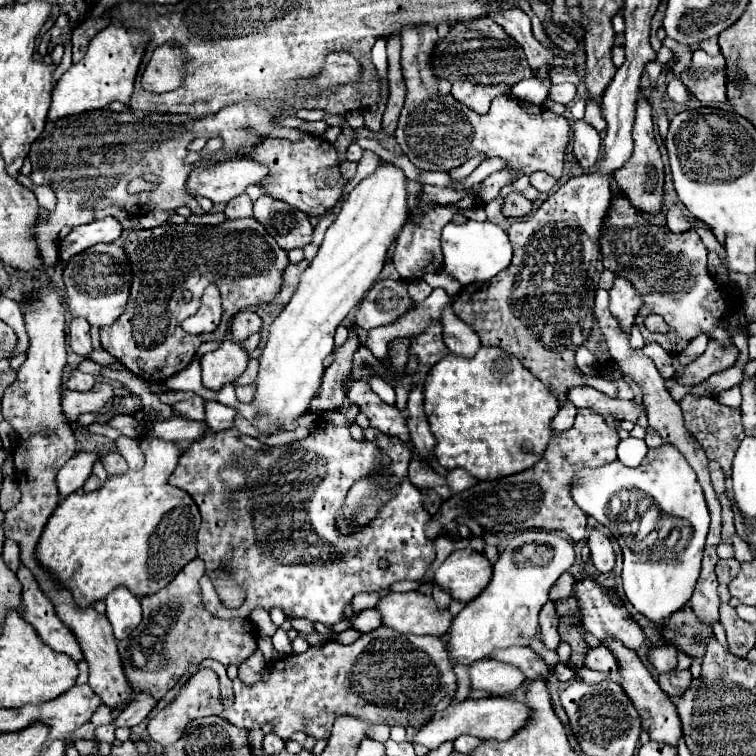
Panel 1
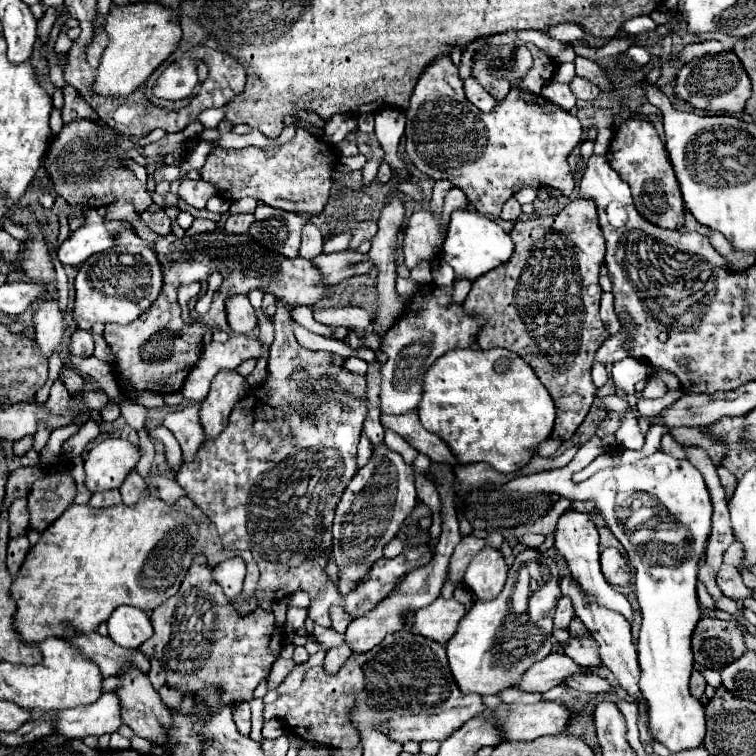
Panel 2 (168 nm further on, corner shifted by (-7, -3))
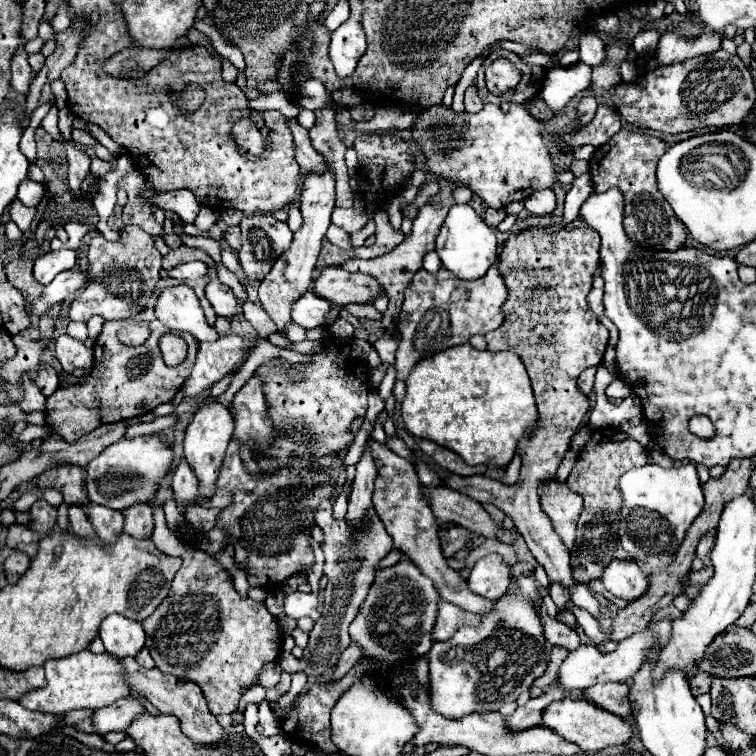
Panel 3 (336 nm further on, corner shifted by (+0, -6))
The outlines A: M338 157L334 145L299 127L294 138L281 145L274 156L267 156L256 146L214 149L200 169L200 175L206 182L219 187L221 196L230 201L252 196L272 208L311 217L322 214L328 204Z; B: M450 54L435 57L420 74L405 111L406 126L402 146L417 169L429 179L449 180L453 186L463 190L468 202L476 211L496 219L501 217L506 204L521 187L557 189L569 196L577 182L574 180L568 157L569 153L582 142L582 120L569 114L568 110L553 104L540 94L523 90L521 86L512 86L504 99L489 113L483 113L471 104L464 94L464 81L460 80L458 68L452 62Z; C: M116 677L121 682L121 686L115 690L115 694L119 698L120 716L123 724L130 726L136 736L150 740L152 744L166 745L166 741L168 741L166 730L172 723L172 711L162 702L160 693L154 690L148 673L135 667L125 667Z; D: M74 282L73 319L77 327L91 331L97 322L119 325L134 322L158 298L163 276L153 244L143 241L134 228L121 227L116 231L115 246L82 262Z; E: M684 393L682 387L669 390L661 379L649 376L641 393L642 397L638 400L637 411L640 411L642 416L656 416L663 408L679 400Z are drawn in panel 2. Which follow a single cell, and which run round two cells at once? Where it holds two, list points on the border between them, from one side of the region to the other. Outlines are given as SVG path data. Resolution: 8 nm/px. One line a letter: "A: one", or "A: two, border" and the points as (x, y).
A: one
B: one
C: one
D: one
E: two, border (668, 389), (661, 397), (642, 397)

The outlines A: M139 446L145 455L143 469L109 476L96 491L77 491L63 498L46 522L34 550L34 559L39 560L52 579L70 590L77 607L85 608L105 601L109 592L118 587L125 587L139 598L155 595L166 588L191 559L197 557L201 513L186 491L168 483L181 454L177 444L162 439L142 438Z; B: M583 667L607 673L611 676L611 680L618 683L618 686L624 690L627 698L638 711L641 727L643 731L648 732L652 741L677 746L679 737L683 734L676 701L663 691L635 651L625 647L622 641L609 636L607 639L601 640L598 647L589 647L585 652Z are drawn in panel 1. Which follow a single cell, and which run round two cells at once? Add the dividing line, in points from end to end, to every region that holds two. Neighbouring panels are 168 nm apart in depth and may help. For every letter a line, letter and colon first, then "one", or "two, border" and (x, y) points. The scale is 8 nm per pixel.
A: one
B: two, border (601, 644), (608, 649), (615, 659), (615, 679)

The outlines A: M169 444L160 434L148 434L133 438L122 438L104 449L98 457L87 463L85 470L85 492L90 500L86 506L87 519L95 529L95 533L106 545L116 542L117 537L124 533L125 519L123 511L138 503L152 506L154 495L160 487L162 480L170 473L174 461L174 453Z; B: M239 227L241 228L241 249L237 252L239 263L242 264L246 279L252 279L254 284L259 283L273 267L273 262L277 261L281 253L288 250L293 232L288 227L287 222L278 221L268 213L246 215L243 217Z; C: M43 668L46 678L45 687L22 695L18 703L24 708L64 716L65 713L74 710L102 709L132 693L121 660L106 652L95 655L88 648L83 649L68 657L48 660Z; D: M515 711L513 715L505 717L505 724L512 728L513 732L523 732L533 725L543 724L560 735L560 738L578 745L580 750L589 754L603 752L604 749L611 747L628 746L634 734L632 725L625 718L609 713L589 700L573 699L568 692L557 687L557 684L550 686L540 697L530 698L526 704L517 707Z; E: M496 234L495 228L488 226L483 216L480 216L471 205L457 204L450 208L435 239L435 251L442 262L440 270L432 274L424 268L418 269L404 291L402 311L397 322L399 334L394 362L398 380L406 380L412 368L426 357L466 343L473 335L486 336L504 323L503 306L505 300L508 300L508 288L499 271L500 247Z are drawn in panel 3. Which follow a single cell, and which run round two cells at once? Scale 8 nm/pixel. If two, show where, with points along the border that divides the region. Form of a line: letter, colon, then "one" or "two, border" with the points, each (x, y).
A: two, border (90, 502), (108, 506), (122, 512)
B: one
C: one
D: two, border (568, 695), (560, 700), (553, 701), (544, 710), (540, 718), (541, 723)
E: two, border (497, 257), (482, 276), (472, 280), (462, 279), (442, 266)

